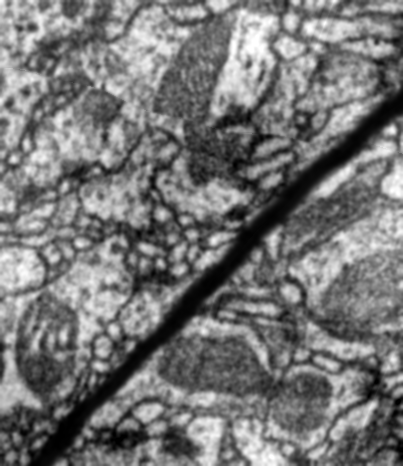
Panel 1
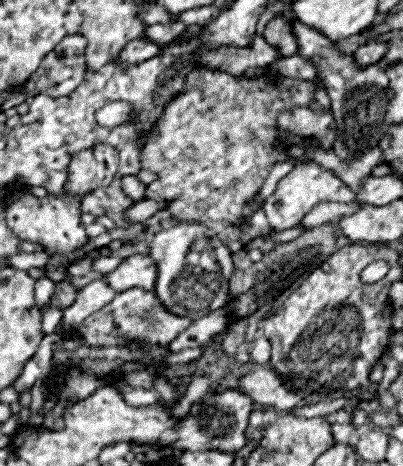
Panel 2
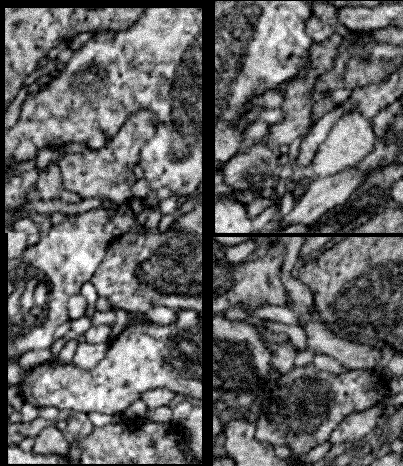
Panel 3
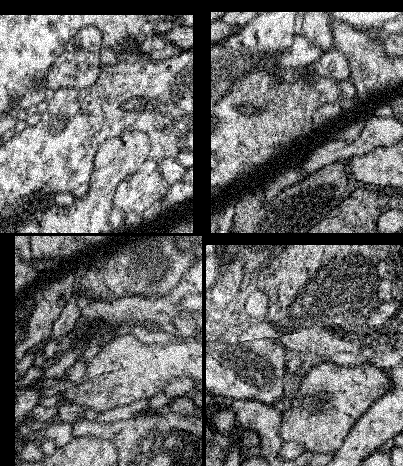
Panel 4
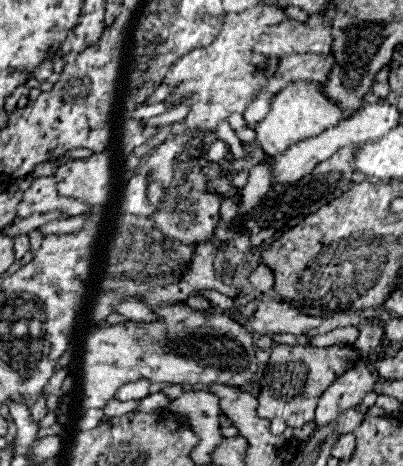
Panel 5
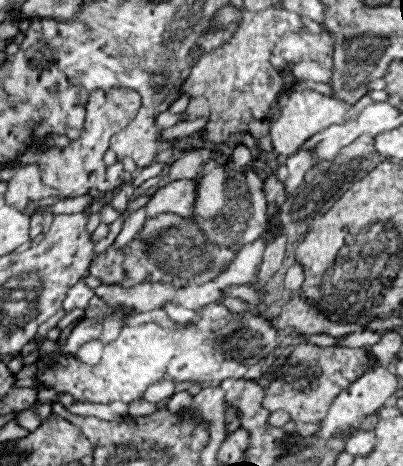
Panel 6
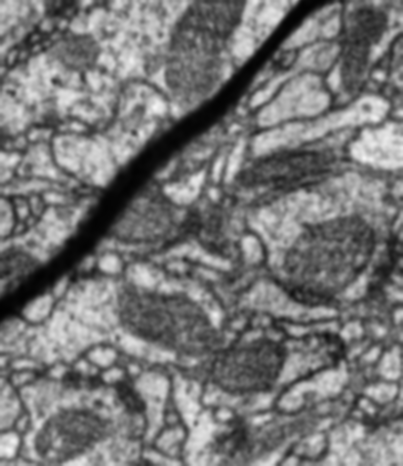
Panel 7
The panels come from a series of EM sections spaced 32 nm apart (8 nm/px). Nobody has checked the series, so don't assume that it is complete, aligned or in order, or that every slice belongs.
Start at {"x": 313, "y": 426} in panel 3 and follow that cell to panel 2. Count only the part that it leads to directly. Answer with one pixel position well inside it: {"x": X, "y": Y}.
{"x": 290, "y": 447}

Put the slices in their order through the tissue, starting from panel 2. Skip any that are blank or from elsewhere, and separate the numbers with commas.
2, 4, 6, 5, 7, 1, 3

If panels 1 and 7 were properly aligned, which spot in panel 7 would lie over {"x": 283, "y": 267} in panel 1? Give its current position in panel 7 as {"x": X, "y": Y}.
{"x": 242, "y": 215}

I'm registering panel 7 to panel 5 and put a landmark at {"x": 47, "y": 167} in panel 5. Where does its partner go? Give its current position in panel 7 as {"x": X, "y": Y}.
{"x": 44, "y": 132}

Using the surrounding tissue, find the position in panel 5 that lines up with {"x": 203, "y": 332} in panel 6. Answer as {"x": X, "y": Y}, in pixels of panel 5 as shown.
{"x": 174, "y": 334}

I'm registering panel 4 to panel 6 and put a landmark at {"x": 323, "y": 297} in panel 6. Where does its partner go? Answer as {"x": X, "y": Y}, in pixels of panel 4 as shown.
{"x": 295, "y": 321}

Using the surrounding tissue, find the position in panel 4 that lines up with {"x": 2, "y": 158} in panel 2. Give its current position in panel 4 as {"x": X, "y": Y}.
{"x": 26, "y": 163}

